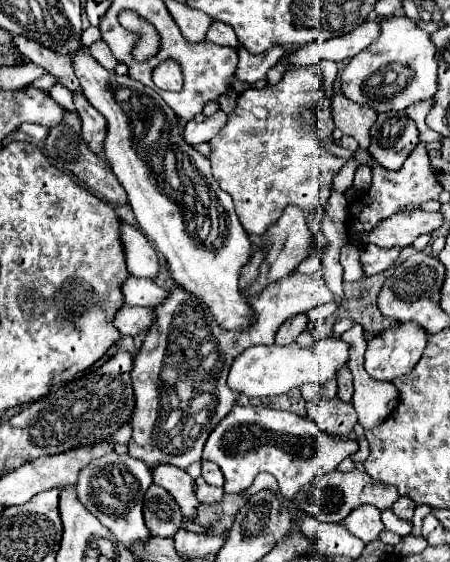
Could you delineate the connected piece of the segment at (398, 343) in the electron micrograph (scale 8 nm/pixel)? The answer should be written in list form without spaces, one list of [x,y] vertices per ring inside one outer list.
[[[395,324],[393,328],[385,330],[383,334],[369,340],[367,352],[365,352],[365,370],[375,380],[395,380],[405,374],[409,374],[415,368],[415,362],[421,358],[423,348],[427,344],[429,334],[421,330],[417,324]]]

